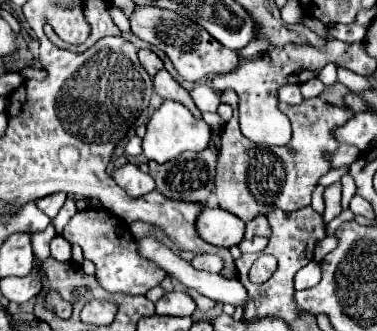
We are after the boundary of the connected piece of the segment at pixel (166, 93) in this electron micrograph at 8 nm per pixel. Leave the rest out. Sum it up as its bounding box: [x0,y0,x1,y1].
[153,71,201,117]

